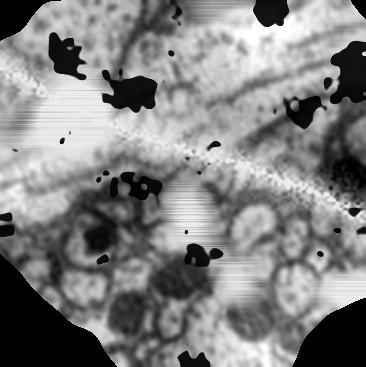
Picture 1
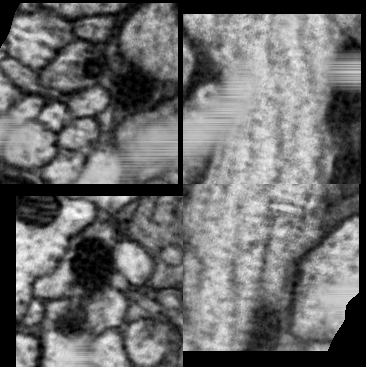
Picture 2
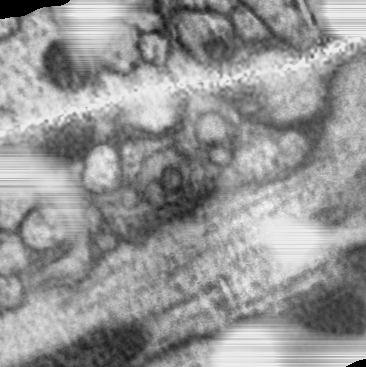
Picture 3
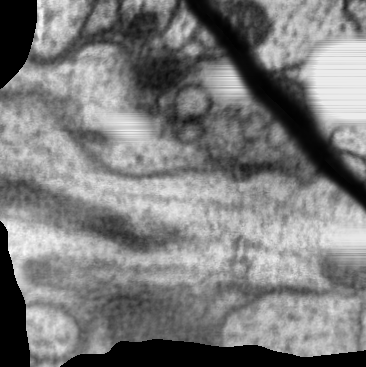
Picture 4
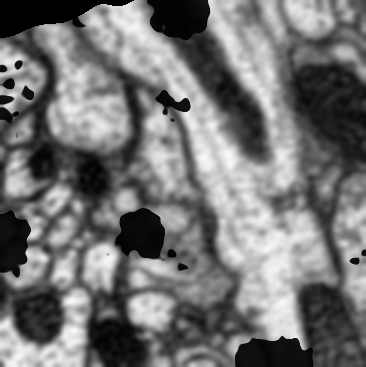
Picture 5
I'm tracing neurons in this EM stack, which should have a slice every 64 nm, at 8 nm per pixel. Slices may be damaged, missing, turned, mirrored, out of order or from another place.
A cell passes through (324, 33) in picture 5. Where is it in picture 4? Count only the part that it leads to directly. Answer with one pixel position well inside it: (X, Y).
(44, 333)

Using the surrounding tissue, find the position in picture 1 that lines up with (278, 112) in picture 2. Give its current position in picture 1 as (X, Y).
(293, 46)

